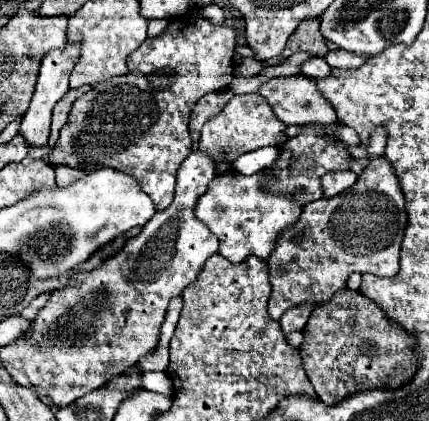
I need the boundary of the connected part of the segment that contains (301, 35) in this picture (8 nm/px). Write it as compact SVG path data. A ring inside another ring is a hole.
M307 18L307 20L303 20L297 26L297 30L289 36L287 46L285 46L285 50L283 50L281 56L268 60L266 64L269 66L277 65L284 57L289 58L295 52L307 52L307 54L319 56L319 58L327 56L329 48L327 48L327 40L319 32L319 18Z

